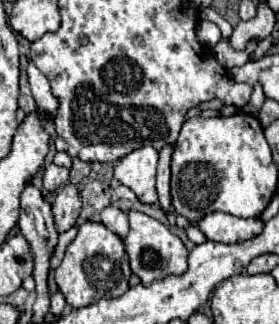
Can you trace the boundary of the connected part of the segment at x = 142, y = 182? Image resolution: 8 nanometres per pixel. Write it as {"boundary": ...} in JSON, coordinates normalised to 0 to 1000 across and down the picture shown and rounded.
{"boundary":[[[505,451],[470,475],[441,481],[412,506],[412,549],[470,580],[491,611],[520,630],[563,623],[556,593],[556,512],[563,512],[570,469],[548,451]]]}

